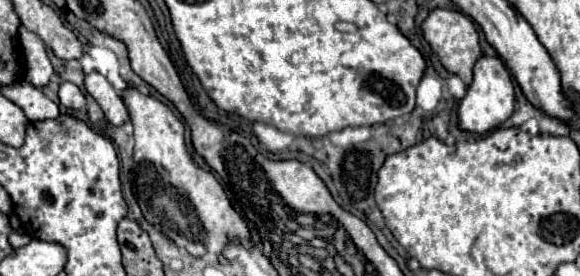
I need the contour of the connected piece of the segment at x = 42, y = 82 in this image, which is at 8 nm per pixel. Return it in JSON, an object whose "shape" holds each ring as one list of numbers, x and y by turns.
{"shape":[[20,27,18,37,22,39,22,49,24,49,26,63,28,63,26,81,30,85,34,85,36,89,46,87,54,69,50,65,50,59,46,55,46,47,44,47,42,39,38,39,38,35,34,35,32,31,26,31,26,27]]}

